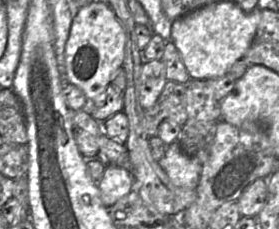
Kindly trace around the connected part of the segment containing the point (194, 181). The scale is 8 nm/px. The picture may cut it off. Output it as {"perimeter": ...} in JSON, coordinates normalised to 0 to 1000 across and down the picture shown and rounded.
{"perimeter":[[[642,620],[599,638],[570,712],[627,812],[667,825],[703,821],[720,764],[724,716],[695,686],[667,672]]]}

